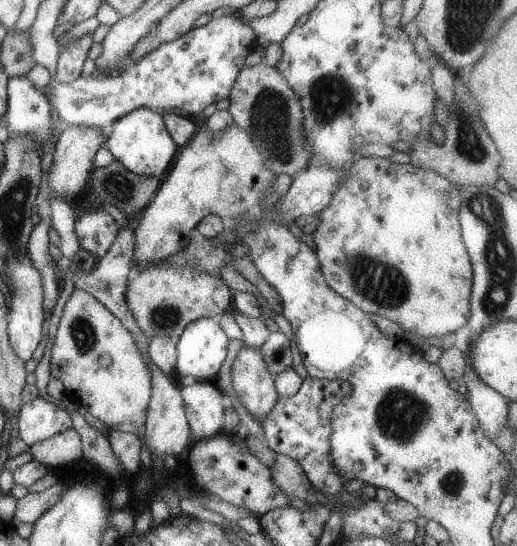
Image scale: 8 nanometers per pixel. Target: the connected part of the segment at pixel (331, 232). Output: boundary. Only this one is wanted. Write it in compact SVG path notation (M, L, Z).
M358 156L347 167L344 180L334 191L329 205L321 213L318 213L317 229L315 229L310 237L310 240L315 242L316 256L321 264L322 274L328 286L341 297L355 303L361 311L373 313L373 315L381 315L381 317L391 319L393 323L399 323L403 327L404 333L409 332L415 336L423 337L439 337L457 331L459 327L463 327L469 321L473 279L469 253L467 253L466 245L463 243L463 238L461 237L462 231L459 219L461 204L460 186L454 184L450 179L443 177L435 170L417 167L411 162L398 164L389 158L380 158L379 156Z

